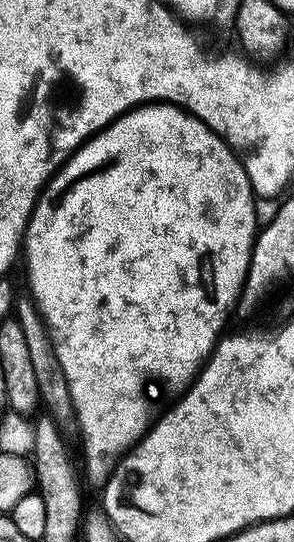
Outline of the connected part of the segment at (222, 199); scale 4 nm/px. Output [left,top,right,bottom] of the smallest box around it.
[22,101,258,480]

